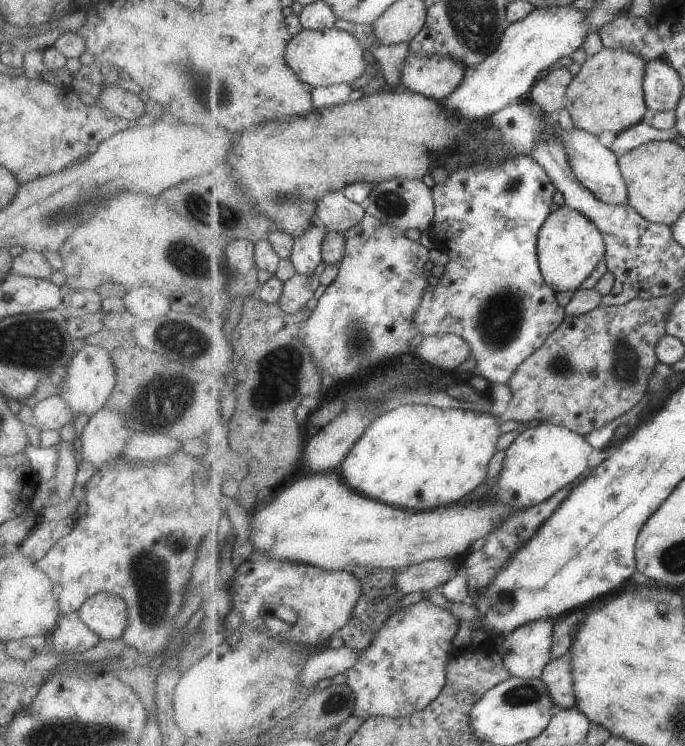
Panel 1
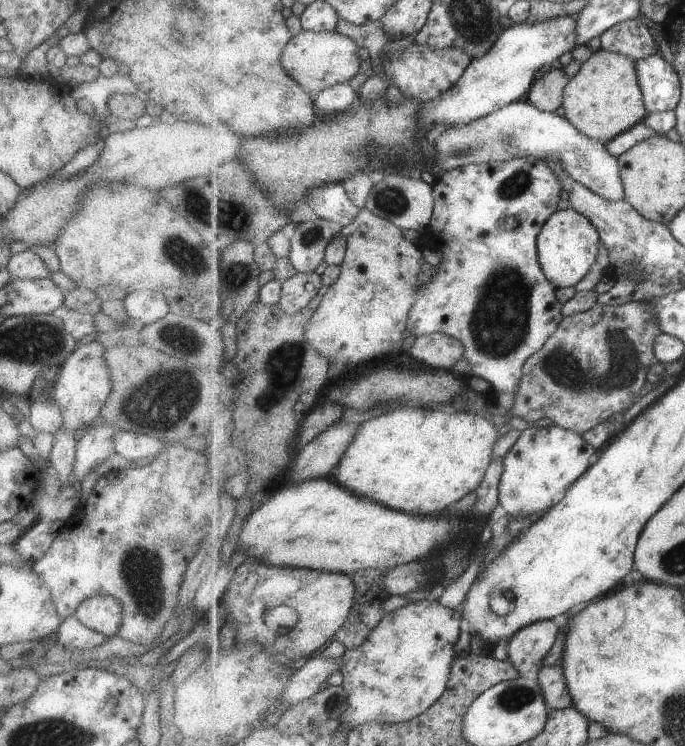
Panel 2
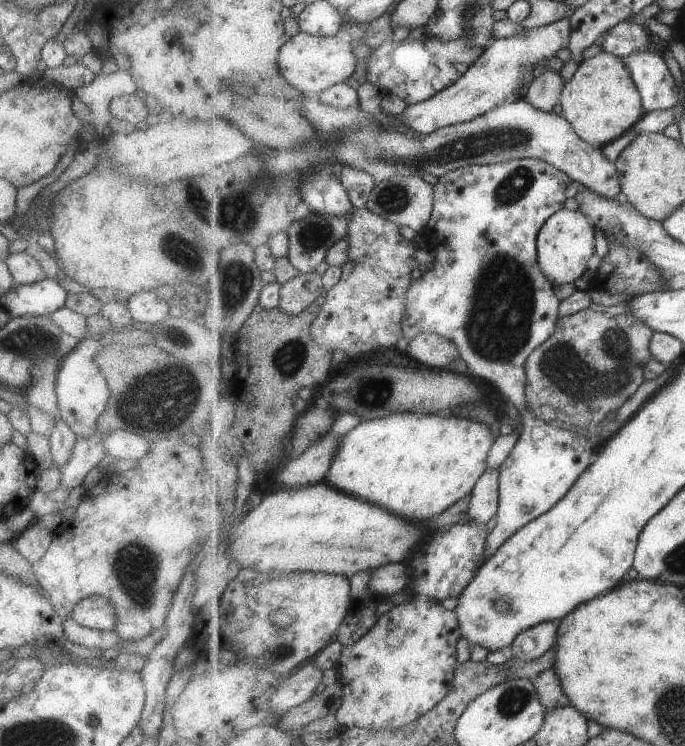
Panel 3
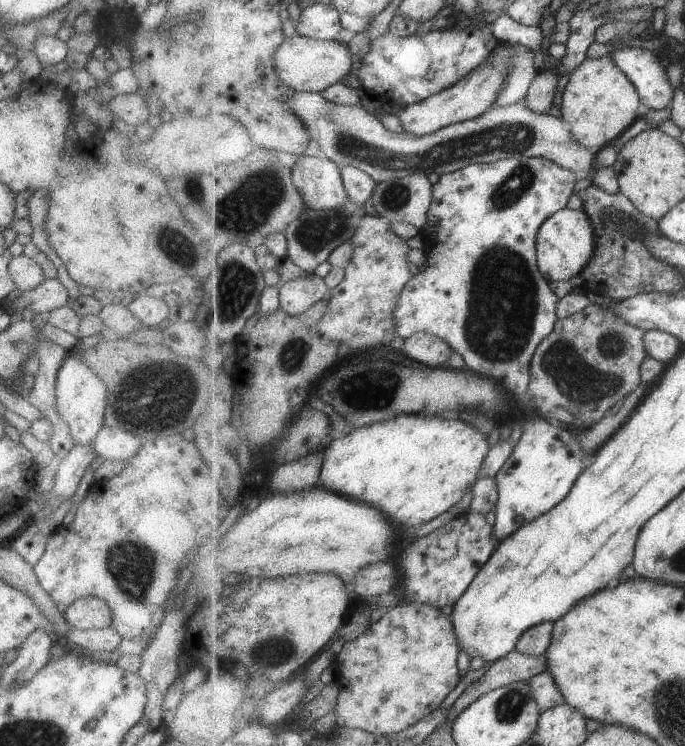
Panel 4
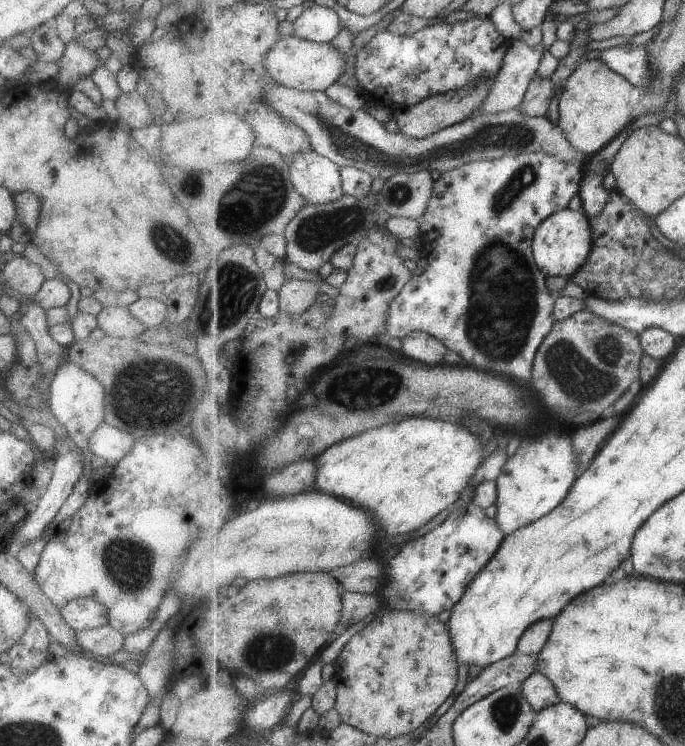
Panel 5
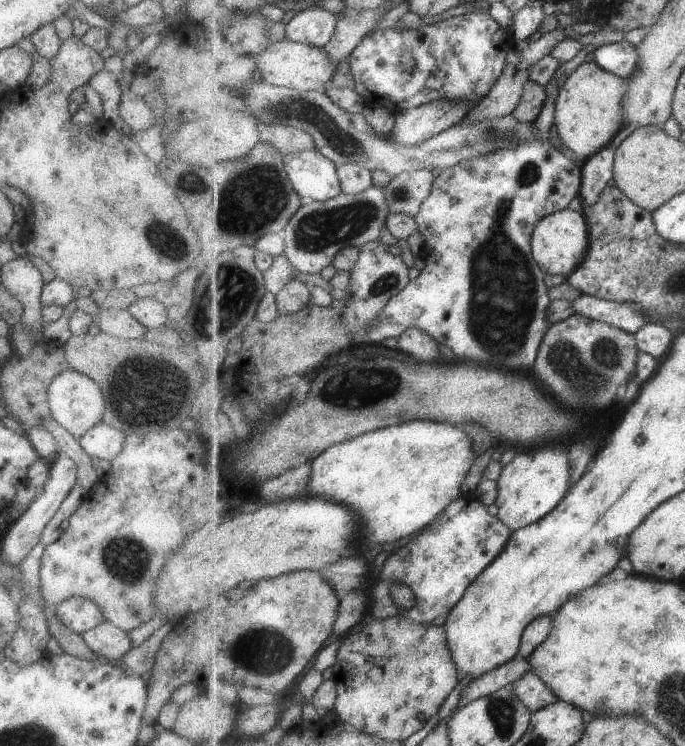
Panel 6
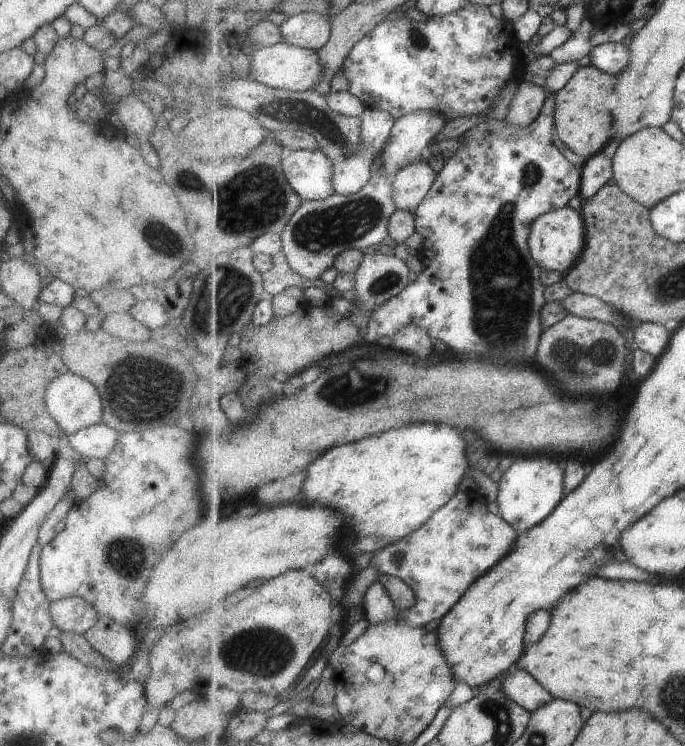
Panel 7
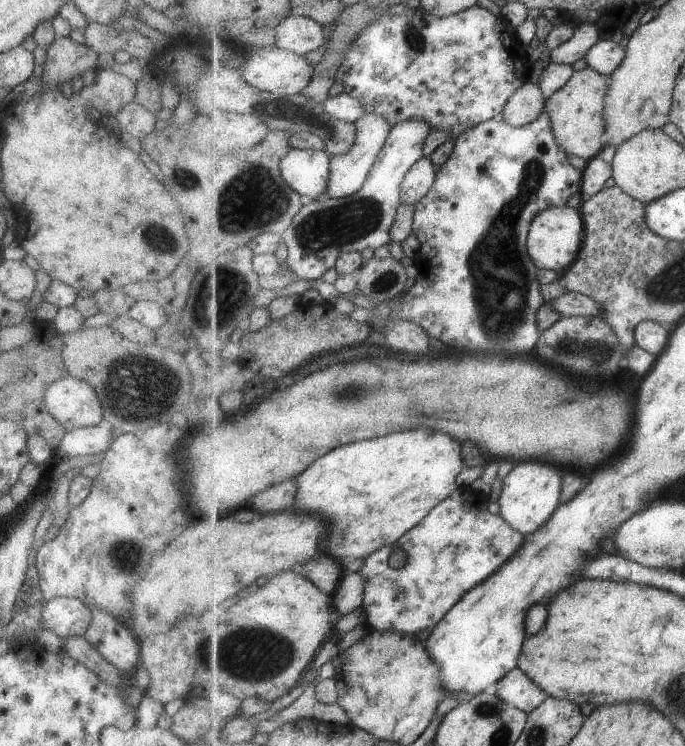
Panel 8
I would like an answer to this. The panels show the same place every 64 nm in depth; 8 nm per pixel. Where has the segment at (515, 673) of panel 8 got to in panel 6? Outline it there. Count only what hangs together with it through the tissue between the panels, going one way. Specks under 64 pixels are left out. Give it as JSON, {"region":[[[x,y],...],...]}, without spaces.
{"region":[[[532,672],[525,674],[523,678],[519,679],[519,682],[515,682],[514,686],[517,695],[529,706],[533,713],[559,700],[555,696],[555,692]]]}

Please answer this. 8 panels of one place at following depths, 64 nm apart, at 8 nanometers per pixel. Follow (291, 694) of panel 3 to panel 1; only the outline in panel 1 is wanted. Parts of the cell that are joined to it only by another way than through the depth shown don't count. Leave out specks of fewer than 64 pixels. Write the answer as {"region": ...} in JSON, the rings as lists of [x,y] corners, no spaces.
{"region":[[[347,644],[337,649],[326,648],[311,657],[308,665],[301,672],[301,686],[316,688],[317,684],[325,678],[333,678],[337,674],[346,673],[359,662],[359,654],[363,650],[353,650]]]}

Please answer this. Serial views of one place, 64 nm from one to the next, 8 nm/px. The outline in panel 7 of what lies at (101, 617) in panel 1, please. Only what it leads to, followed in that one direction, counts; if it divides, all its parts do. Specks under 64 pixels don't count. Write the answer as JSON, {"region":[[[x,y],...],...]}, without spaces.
{"region":[[[79,597],[61,598],[50,602],[48,610],[53,628],[63,632],[83,635],[99,620],[93,606]]]}

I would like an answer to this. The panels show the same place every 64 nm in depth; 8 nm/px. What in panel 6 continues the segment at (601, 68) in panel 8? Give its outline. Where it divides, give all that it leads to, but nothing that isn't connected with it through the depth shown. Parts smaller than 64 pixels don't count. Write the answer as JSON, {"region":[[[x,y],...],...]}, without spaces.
{"region":[[[626,40],[601,45],[594,52],[594,60],[605,70],[626,79],[637,70],[639,48]]]}

